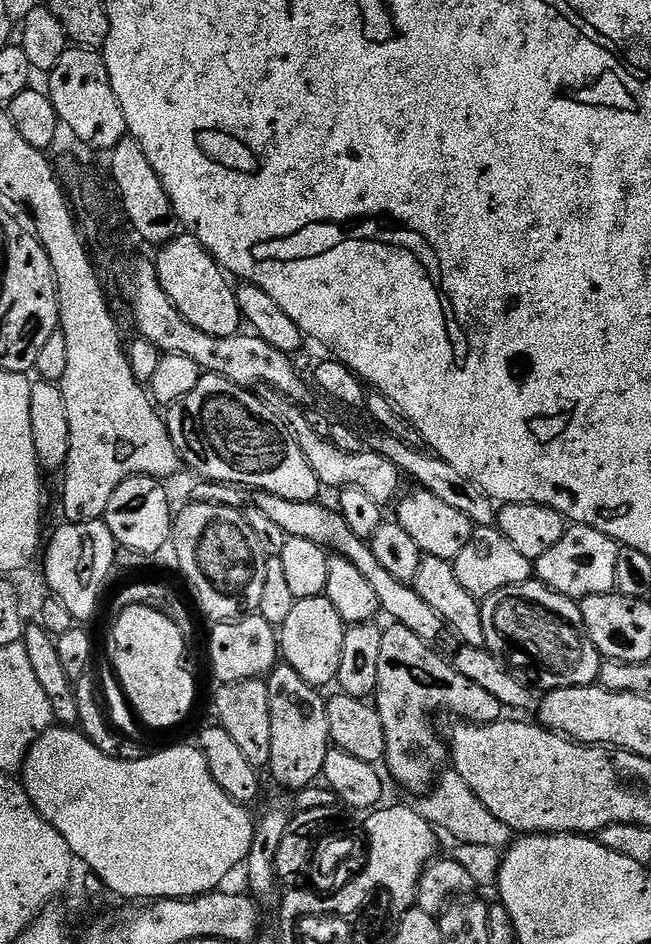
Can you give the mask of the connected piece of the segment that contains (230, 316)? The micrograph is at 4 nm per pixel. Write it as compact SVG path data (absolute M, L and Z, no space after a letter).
M177 234L157 252L160 253L154 256L154 263L162 290L166 290L170 302L190 326L198 326L198 330L215 336L235 336L241 331L242 317L236 301L236 288L228 285L229 277L224 269L195 236Z

